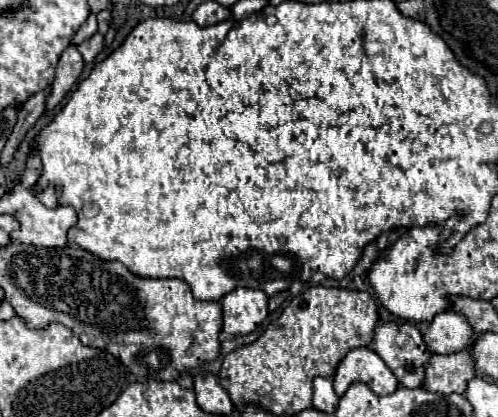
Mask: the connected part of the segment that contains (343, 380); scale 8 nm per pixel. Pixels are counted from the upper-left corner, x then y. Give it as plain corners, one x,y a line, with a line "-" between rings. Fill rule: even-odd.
359,347
349,351
339,363
333,379
333,389
341,397
353,383
369,385
377,395
391,395
399,381
393,371
383,363
383,359
367,347

